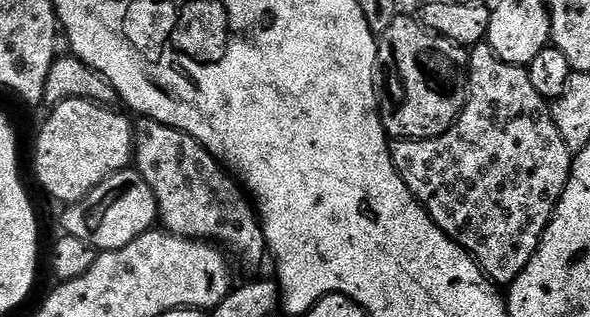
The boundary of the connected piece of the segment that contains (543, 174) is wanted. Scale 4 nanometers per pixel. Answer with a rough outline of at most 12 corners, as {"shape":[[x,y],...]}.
{"shape":[[486,44],[444,134],[395,140],[425,212],[500,288],[537,252],[573,151]]}

